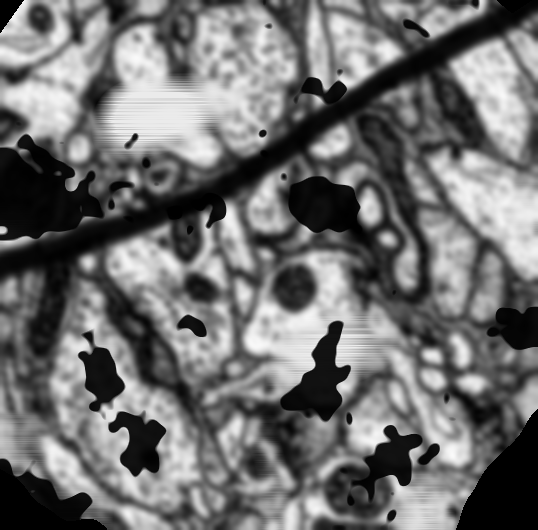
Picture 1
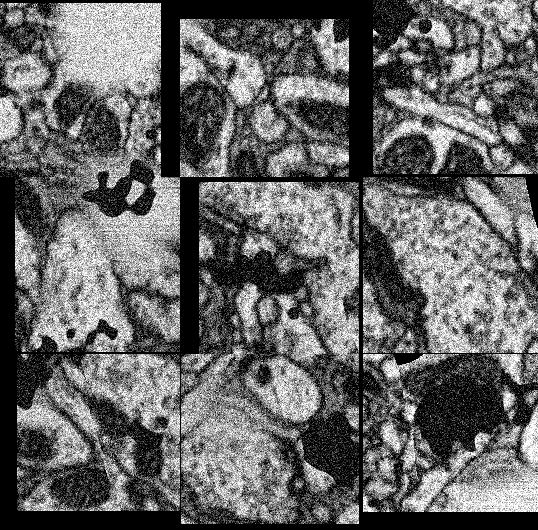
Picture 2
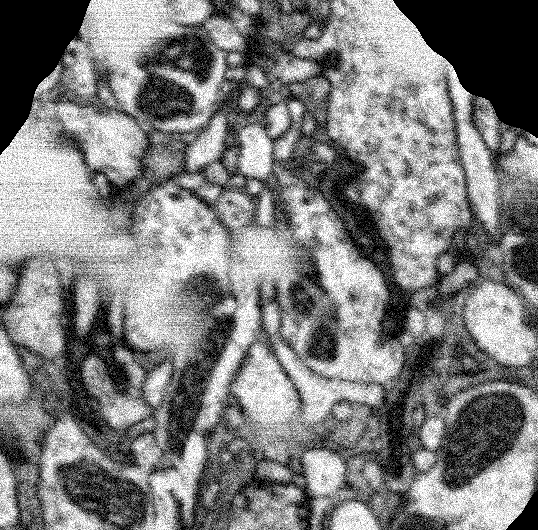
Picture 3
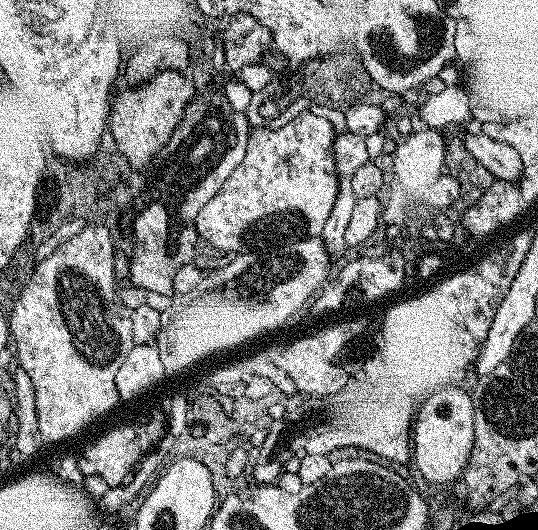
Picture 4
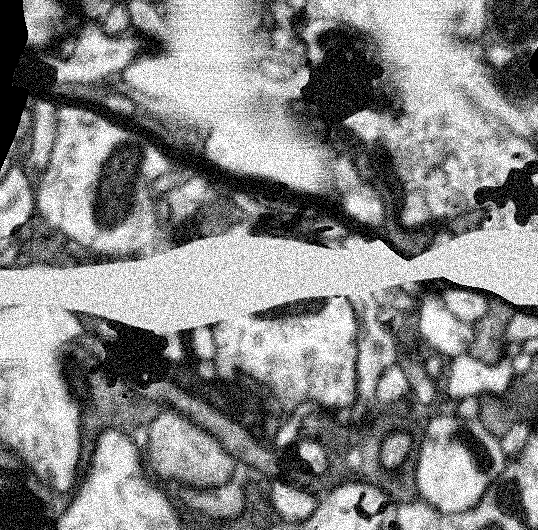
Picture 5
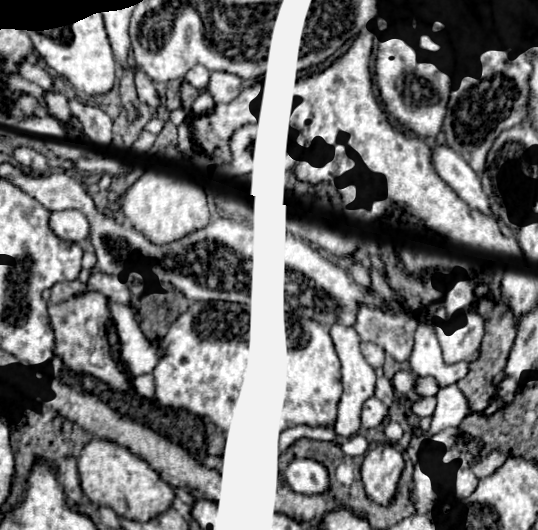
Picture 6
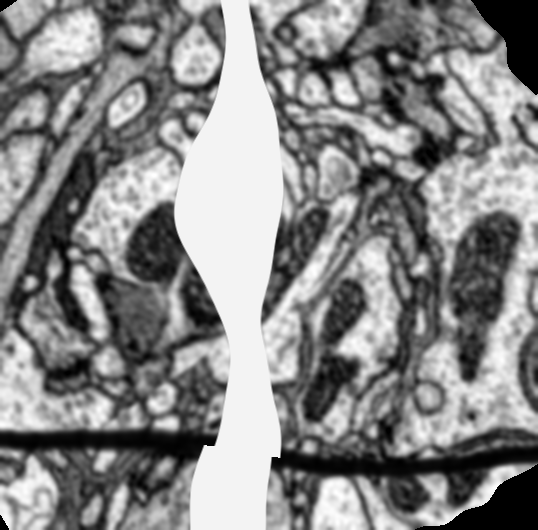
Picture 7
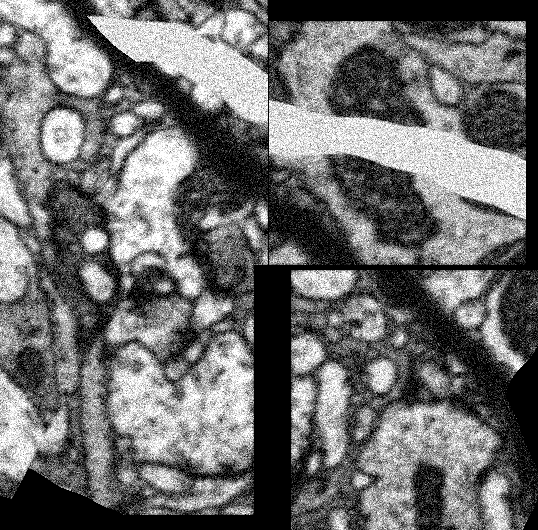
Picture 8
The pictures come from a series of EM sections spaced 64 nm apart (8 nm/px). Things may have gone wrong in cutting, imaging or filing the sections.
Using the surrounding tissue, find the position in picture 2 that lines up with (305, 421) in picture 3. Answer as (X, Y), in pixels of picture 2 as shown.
(349, 499)

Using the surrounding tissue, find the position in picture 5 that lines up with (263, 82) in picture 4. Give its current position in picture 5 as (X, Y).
(310, 450)

